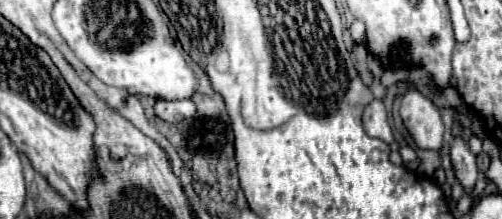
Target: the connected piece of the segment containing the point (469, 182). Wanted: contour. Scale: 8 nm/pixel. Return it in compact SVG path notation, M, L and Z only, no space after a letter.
M456 137L450 145L450 157L452 157L452 167L456 173L456 179L464 187L466 193L474 191L474 185L478 181L478 167L476 167L476 157L470 153L468 145Z

